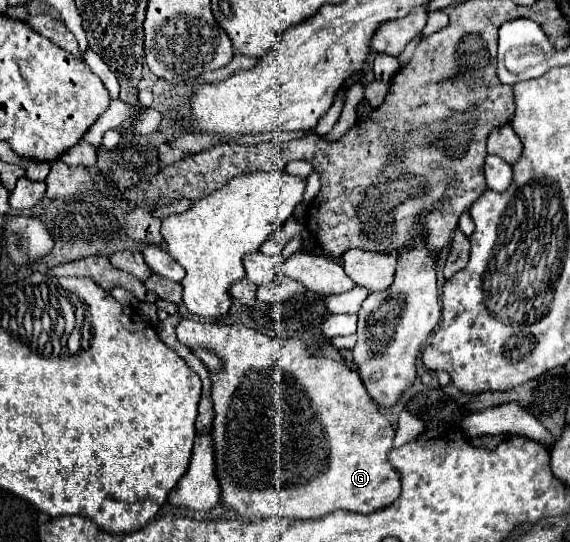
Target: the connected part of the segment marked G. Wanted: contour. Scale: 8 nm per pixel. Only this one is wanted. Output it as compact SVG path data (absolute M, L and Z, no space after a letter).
M184 319L176 327L176 337L192 353L196 349L210 349L220 359L218 371L210 371L208 367L206 367L206 371L208 371L208 377L212 381L210 397L212 397L212 405L214 405L214 419L212 419L212 429L210 429L212 447L214 447L214 461L216 461L214 473L216 473L216 479L220 483L222 503L228 511L240 515L244 521L260 521L260 519L278 517L278 515L288 517L288 519L314 521L314 519L322 519L324 515L328 515L336 509L346 509L346 511L354 511L354 513L374 513L380 507L390 505L400 495L400 477L398 477L396 469L390 467L390 463L386 459L388 451L392 449L394 429L392 429L390 421L378 411L374 401L368 397L368 393L366 393L366 389L364 389L364 385L354 369L350 369L350 367L346 367L330 357L308 353L308 345L300 337L286 337L286 339L268 337L268 335L262 335L262 333L242 325L242 323L220 325L220 323L212 323L212 321Z

